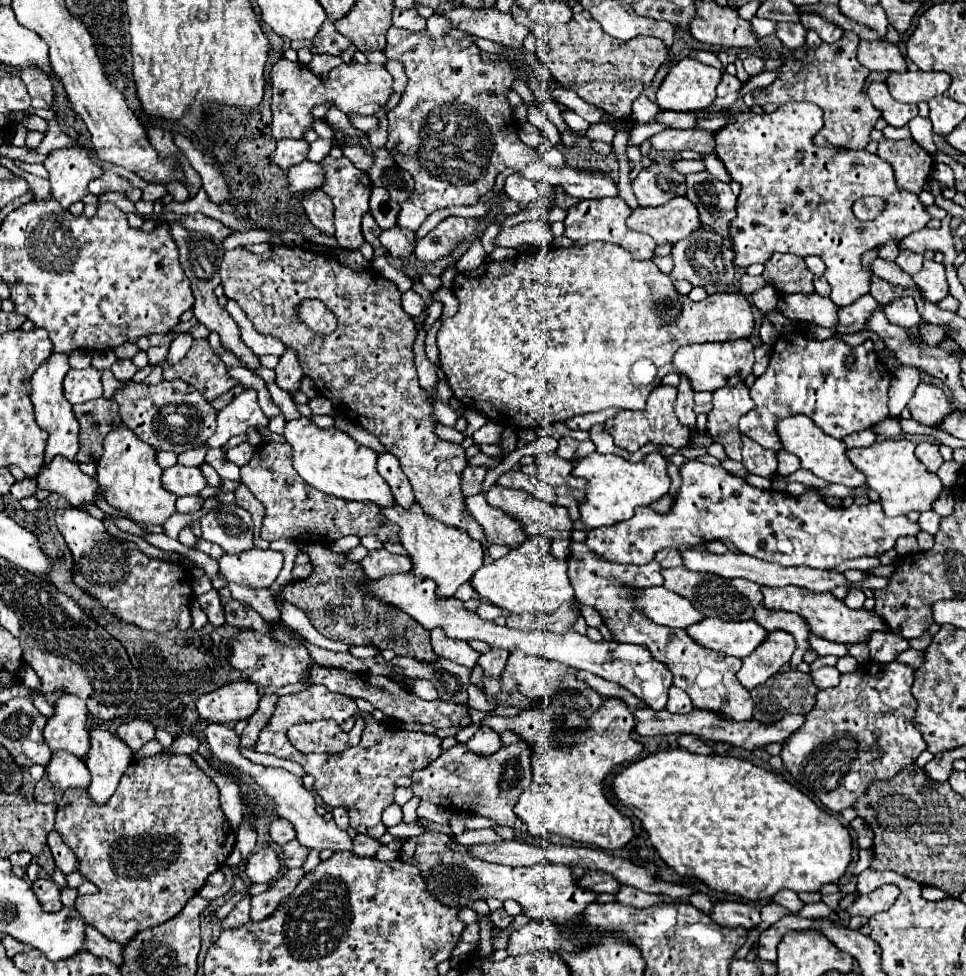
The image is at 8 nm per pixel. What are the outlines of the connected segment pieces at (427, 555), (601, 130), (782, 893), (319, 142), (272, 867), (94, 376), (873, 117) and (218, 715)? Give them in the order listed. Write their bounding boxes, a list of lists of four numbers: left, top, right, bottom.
[[381,504,485,598],[587,124,613,144],[773,890,803,914],[307,138,331,162],[247,848,279,884],[63,368,103,404],[755,32,881,150],[197,682,259,724]]

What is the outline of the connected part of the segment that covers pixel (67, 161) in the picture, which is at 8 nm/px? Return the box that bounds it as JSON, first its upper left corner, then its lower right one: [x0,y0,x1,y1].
[43,146,103,210]

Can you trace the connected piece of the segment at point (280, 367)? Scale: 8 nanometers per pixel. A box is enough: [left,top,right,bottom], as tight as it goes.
[275,348,303,394]

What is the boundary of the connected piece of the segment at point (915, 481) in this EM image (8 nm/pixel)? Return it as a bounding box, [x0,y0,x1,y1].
[849,438,945,516]

